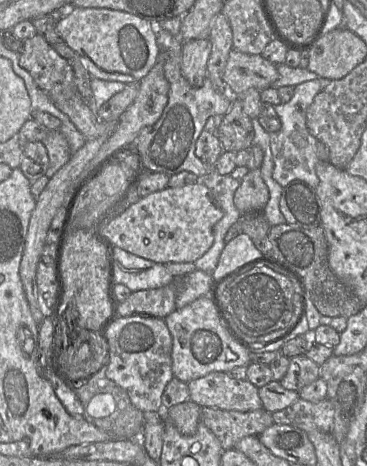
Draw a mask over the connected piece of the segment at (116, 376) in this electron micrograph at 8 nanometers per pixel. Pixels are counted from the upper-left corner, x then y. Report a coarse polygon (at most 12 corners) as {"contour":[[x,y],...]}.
{"contour":[[119,317],[105,333],[108,379],[143,412],[174,378],[162,318]]}

